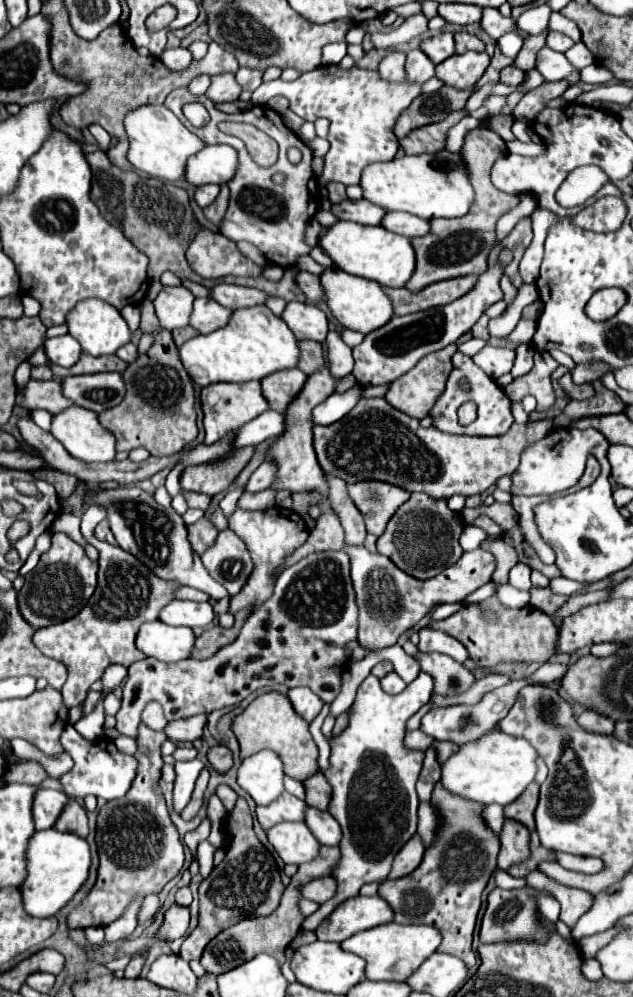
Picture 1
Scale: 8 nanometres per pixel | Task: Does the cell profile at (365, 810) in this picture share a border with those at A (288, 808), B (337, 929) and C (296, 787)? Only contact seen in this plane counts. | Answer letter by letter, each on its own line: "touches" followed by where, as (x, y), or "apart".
A: apart
B: touches (334, 908)
C: apart

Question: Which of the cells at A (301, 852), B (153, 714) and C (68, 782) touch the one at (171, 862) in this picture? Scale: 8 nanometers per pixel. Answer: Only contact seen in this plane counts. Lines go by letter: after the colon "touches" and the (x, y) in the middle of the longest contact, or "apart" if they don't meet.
A: apart
B: touches (151, 728)
C: touches (131, 782)

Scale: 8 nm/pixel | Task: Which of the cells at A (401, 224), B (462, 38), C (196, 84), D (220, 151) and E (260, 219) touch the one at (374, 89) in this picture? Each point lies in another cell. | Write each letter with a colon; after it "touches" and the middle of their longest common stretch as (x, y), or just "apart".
A: apart
B: apart
C: apart
D: apart
E: touches (257, 104)

